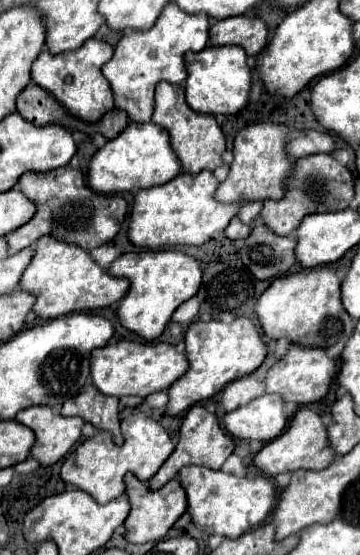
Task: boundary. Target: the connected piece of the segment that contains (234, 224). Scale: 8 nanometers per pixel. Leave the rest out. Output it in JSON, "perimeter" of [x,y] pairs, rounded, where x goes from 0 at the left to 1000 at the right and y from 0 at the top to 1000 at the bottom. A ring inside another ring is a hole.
{"perimeter":[[[650,391],[639,398],[639,405],[622,413],[622,423],[644,434],[661,434],[661,431],[683,431],[694,423],[694,405],[678,405],[661,391]]]}

